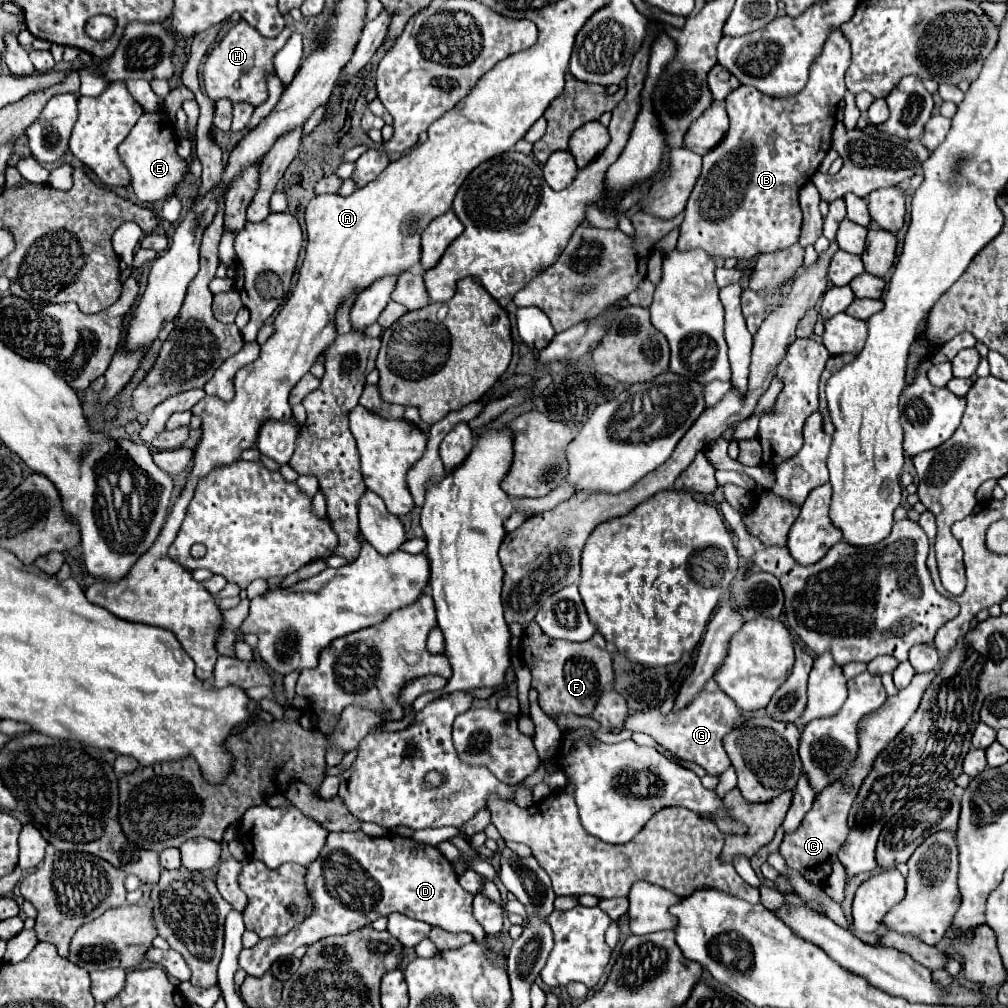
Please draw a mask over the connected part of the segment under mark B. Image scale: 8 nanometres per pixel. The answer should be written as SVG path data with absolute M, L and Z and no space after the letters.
M834 29L824 43L820 61L810 67L810 79L800 95L788 99L772 99L754 87L738 87L728 95L726 111L730 117L730 129L710 153L702 157L702 173L694 185L694 191L684 209L684 221L680 225L678 251L704 249L712 257L736 257L742 261L754 259L762 253L780 251L798 243L802 227L802 209L798 201L800 189L818 171L818 165L830 149L830 133L836 123L838 101L846 93L844 73L850 67L850 43L840 29Z

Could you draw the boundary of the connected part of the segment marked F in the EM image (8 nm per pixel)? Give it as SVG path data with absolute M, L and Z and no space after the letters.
M530 623L522 635L522 659L532 667L532 687L538 691L538 703L546 703L546 715L556 719L560 713L588 717L600 695L614 687L612 657L600 633L584 643L560 641L542 633L538 623Z

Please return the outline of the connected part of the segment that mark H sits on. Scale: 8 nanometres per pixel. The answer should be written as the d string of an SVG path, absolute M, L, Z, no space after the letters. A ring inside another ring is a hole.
M240 19L232 29L226 31L222 41L210 51L210 55L204 63L204 87L206 87L208 97L212 101L226 97L230 101L246 101L246 103L258 107L266 99L264 71L274 71L272 69L272 57L284 47L290 33L292 31L286 27L274 39L266 39L250 23ZM236 81L240 83L238 89L234 87Z

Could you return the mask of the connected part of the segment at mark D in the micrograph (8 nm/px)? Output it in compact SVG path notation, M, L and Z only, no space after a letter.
M362 831L330 833L318 859L306 867L306 889L314 903L312 915L284 937L260 939L254 947L242 949L240 967L248 975L262 977L278 957L290 955L296 947L312 945L330 935L350 933L394 911L452 933L468 931L478 943L486 939L484 929L476 925L472 915L474 895L458 885L452 863L436 847L418 847L402 835L368 837Z

